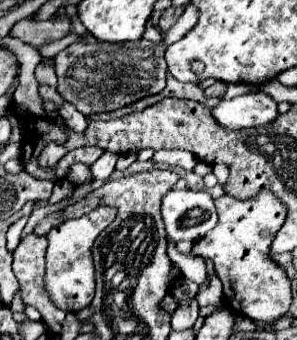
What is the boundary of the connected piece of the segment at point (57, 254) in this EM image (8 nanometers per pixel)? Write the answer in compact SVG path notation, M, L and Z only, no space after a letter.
M99 206L91 210L91 214L85 214L75 220L65 220L61 226L53 228L47 234L47 266L45 266L45 290L55 302L57 308L75 312L83 310L91 304L95 294L95 268L93 268L93 256L91 246L97 240L97 236L115 220L113 206Z

